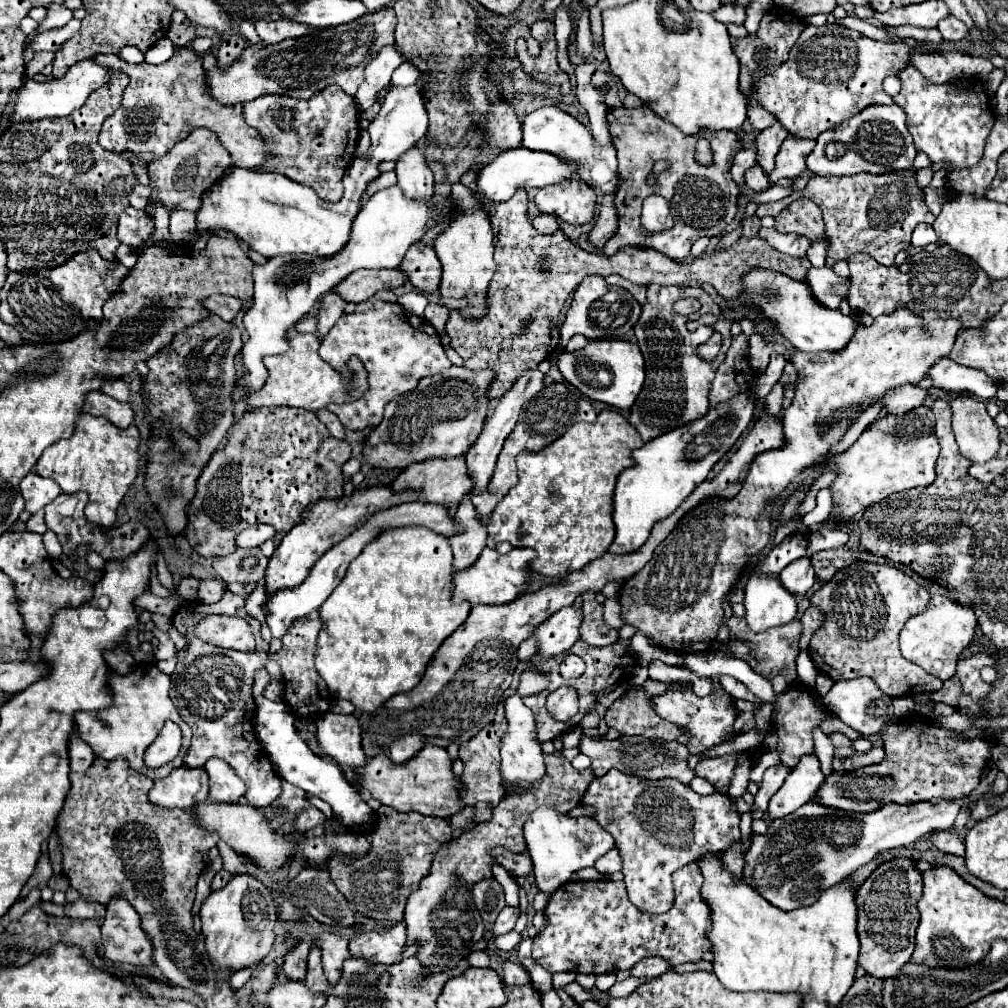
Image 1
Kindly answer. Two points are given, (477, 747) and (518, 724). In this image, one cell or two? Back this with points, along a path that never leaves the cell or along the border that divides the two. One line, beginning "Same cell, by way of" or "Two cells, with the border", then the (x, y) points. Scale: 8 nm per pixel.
Two cells, with the border (506, 794), (501, 785), (499, 767), (502, 738), (507, 733), (509, 727), (505, 711), (505, 701), (510, 697)

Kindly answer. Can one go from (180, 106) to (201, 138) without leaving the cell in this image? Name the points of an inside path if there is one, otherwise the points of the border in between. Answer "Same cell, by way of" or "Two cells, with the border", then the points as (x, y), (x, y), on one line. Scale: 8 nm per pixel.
Two cells, with the border (151, 161), (171, 151), (193, 129), (207, 128), (215, 132), (216, 136), (219, 136), (224, 148), (231, 154), (233, 166)

